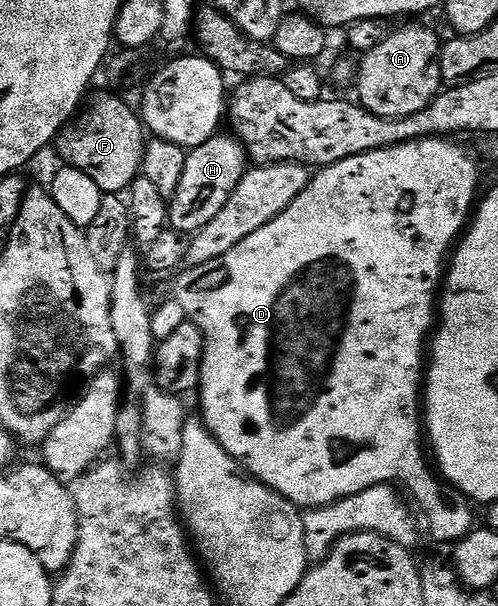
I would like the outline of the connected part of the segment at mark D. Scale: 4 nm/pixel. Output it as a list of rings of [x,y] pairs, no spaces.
[[[447,137],[419,138],[401,146],[350,156],[333,166],[317,169],[307,188],[297,196],[294,204],[290,204],[290,208],[286,208],[286,212],[270,220],[270,224],[258,228],[258,232],[246,236],[246,240],[230,248],[226,256],[204,266],[185,269],[185,274],[177,280],[174,290],[178,304],[186,308],[191,322],[204,334],[204,360],[198,387],[201,410],[199,413],[208,425],[208,431],[247,473],[287,498],[297,508],[329,506],[366,488],[399,483],[399,478],[408,486],[424,486],[429,481],[428,506],[432,509],[433,520],[440,522],[436,530],[440,533],[441,540],[449,544],[458,543],[472,533],[474,506],[471,501],[461,501],[455,493],[445,489],[441,479],[432,478],[431,472],[424,467],[426,446],[421,434],[422,371],[426,366],[426,343],[434,326],[432,305],[435,302],[437,305],[438,302],[446,259],[473,213],[474,203],[477,201],[476,185],[480,182],[480,170],[476,167],[475,160],[456,142],[459,141],[449,140]]]

